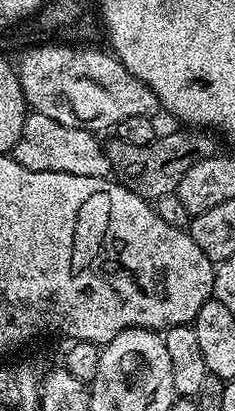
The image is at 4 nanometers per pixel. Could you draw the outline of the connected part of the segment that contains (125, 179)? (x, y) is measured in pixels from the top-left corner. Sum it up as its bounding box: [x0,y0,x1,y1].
[104,128,218,200]

